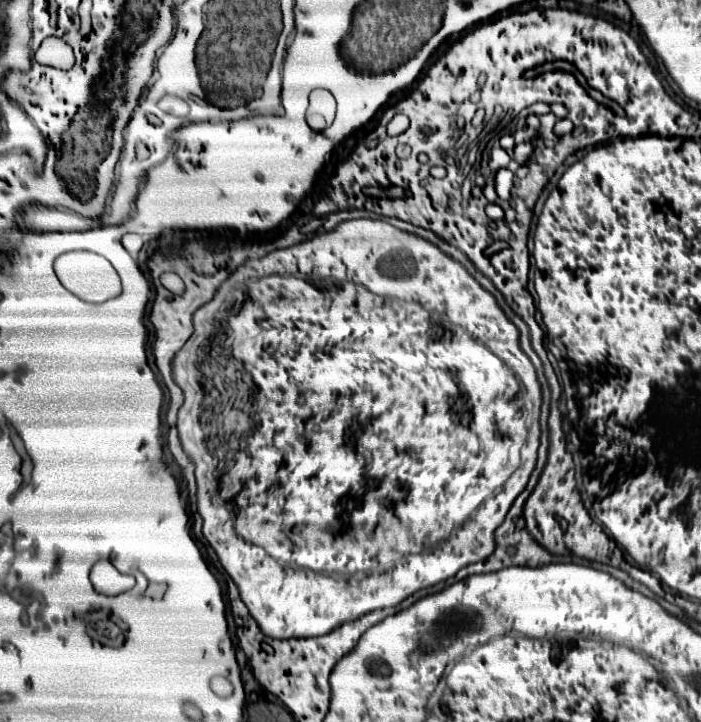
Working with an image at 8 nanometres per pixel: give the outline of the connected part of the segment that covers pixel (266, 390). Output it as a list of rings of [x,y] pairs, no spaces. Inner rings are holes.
[[[355,219],[355,221],[345,221],[345,223],[341,223],[341,225],[337,225],[337,227],[335,227],[335,229],[333,229],[333,231],[327,231],[327,233],[321,233],[321,235],[315,235],[315,237],[313,237],[313,239],[307,239],[307,241],[303,241],[303,243],[297,243],[297,245],[293,245],[293,247],[287,247],[287,249],[277,249],[277,251],[271,251],[271,253],[269,253],[269,255],[267,255],[267,257],[263,257],[263,259],[257,259],[257,261],[255,261],[255,259],[249,259],[249,261],[247,261],[247,263],[245,263],[245,265],[243,265],[243,267],[239,267],[239,269],[237,269],[237,281],[241,281],[241,279],[253,279],[253,281],[243,281],[243,283],[239,283],[239,285],[237,285],[237,287],[235,287],[235,289],[233,289],[233,291],[231,291],[231,295],[229,295],[229,303],[227,303],[227,305],[223,305],[223,309],[221,309],[221,311],[217,311],[217,315],[215,315],[215,317],[213,317],[213,325],[211,325],[211,331],[209,331],[209,333],[205,333],[205,335],[203,335],[203,333],[201,333],[201,341],[199,341],[199,347],[193,347],[193,353],[195,353],[195,355],[193,355],[193,359],[195,359],[195,369],[197,369],[197,375],[199,375],[199,381],[197,381],[197,383],[195,383],[195,385],[197,385],[197,391],[193,391],[193,397],[187,397],[187,399],[185,399],[185,403],[183,403],[183,407],[181,407],[181,409],[179,409],[179,419],[177,419],[177,429],[179,429],[179,439],[181,439],[181,445],[183,445],[183,451],[185,451],[185,453],[187,453],[187,457],[189,457],[189,459],[191,459],[191,463],[193,463],[193,465],[195,465],[195,477],[197,477],[197,511],[199,511],[199,515],[201,515],[201,517],[203,517],[203,535],[205,535],[205,539],[207,539],[207,541],[209,541],[209,545],[211,545],[211,547],[213,547],[213,549],[215,549],[215,553],[217,553],[217,557],[219,557],[219,563],[221,563],[221,565],[223,565],[223,569],[225,569],[225,571],[227,571],[227,573],[229,573],[229,577],[231,577],[231,579],[233,579],[233,581],[235,581],[235,585],[237,585],[237,587],[239,587],[239,593],[241,593],[241,599],[243,599],[243,603],[245,603],[245,605],[247,605],[247,609],[249,609],[249,613],[251,613],[251,617],[253,617],[253,619],[255,619],[255,621],[257,621],[257,623],[259,623],[259,627],[261,627],[261,631],[263,631],[263,633],[265,633],[265,635],[267,635],[267,637],[273,637],[273,639],[307,639],[307,637],[321,637],[321,635],[327,635],[327,633],[331,633],[331,631],[333,631],[333,629],[337,629],[337,627],[341,627],[341,625],[343,625],[343,623],[349,623],[349,621],[355,621],[355,619],[359,619],[359,617],[363,617],[363,615],[365,615],[365,613],[369,613],[369,611],[375,611],[375,609],[385,609],[385,607],[395,607],[395,605],[399,605],[399,603],[401,603],[401,601],[403,601],[403,599],[407,599],[407,597],[409,597],[409,595],[413,595],[413,593],[415,593],[415,591],[419,591],[419,589],[427,589],[427,587],[431,587],[431,585],[437,585],[437,583],[441,583],[441,581],[445,581],[445,579],[449,579],[449,577],[453,577],[453,575],[455,575],[455,573],[457,573],[457,571],[459,571],[459,569],[463,569],[463,567],[465,567],[465,565],[471,565],[471,563],[477,563],[477,561],[485,561],[485,559],[487,559],[487,557],[489,557],[489,555],[491,555],[491,551],[495,551],[495,529],[497,529],[497,527],[499,527],[499,525],[501,525],[501,523],[503,523],[503,519],[505,519],[505,515],[507,515],[507,511],[509,511],[509,507],[511,507],[511,503],[513,503],[513,501],[515,501],[515,497],[517,497],[517,495],[519,495],[519,493],[521,493],[521,491],[523,491],[523,489],[525,489],[525,487],[526,487],[526,485],[527,485],[527,482],[528,482],[528,480],[529,480],[529,477],[530,477],[530,474],[531,474],[531,473],[532,473],[532,471],[533,471],[533,470],[534,470],[534,468],[535,468],[535,466],[536,466],[536,462],[537,462],[537,457],[538,457],[538,452],[537,452],[537,451],[538,451],[538,448],[539,448],[539,445],[540,445],[540,435],[541,435],[541,430],[540,430],[540,424],[539,424],[539,418],[540,418],[540,413],[541,413],[541,405],[542,405],[542,392],[541,392],[541,385],[539,385],[539,381],[537,381],[537,373],[535,373],[535,367],[533,367],[533,363],[531,363],[531,361],[529,361],[529,357],[527,357],[527,355],[525,355],[525,353],[523,353],[523,351],[521,351],[521,345],[519,345],[519,329],[517,329],[517,327],[515,327],[515,325],[513,325],[513,323],[511,323],[511,321],[509,321],[509,319],[507,319],[507,315],[505,315],[505,313],[503,313],[503,309],[501,309],[501,307],[499,307],[499,303],[497,303],[497,299],[495,299],[495,297],[493,297],[493,295],[491,295],[491,293],[489,293],[489,291],[487,291],[487,289],[483,289],[483,287],[481,287],[481,285],[479,285],[479,283],[477,283],[477,279],[475,279],[475,277],[473,277],[473,275],[471,275],[471,273],[469,273],[469,271],[467,271],[467,269],[465,269],[465,267],[463,267],[463,265],[461,265],[461,263],[459,263],[459,261],[455,261],[455,259],[453,259],[453,257],[449,257],[449,255],[445,255],[445,253],[443,253],[443,251],[441,251],[441,249],[439,249],[439,247],[437,247],[437,245],[433,245],[433,243],[431,243],[431,241],[427,241],[427,239],[423,239],[423,237],[419,237],[419,235],[415,235],[415,233],[405,233],[405,231],[399,231],[399,229],[397,229],[397,227],[393,227],[393,225],[389,225],[389,223],[385,223],[385,221],[379,221],[379,219]],[[305,275],[329,275],[329,277],[333,277],[333,279],[339,279],[339,281],[333,281],[333,279],[319,279],[319,277],[313,277],[313,279],[311,279],[311,277],[305,277]],[[365,287],[367,287],[367,289],[369,289],[369,287],[377,287],[377,289],[375,289],[375,293],[377,293],[377,295],[375,295],[375,293],[371,293],[371,291],[367,291],[367,289],[365,289]],[[413,291],[429,291],[429,305],[431,305],[431,307],[439,307],[439,305],[441,305],[441,307],[443,307],[443,311],[445,311],[445,315],[447,315],[447,317],[449,317],[449,319],[451,319],[451,321],[453,321],[453,323],[451,323],[451,321],[449,321],[449,319],[447,319],[447,317],[445,317],[445,315],[437,315],[437,313],[431,313],[431,311],[427,311],[427,309],[425,309],[425,307],[423,307],[423,305],[421,305],[421,303],[415,303],[415,301],[403,301],[403,299],[407,299],[407,297],[411,297],[411,299],[413,299]],[[207,439],[209,439],[209,443],[211,443],[211,455],[215,455],[215,467],[219,467],[219,471],[215,471],[215,469],[211,469],[211,467],[209,467],[209,463],[207,463],[207,457],[209,457],[209,453],[207,453]],[[395,557],[399,557],[399,559],[397,559],[397,561],[389,561],[389,563],[387,563],[387,565],[383,565],[383,567],[381,567],[381,569],[377,569],[377,565],[381,565],[381,563],[383,563],[383,561],[381,561],[381,559],[395,559]],[[369,569],[375,569],[375,571],[373,571],[373,573],[369,573],[369,575],[363,575],[363,579],[335,579],[335,575],[347,575],[347,573],[349,573],[349,575],[355,575],[355,571],[369,571]]]

